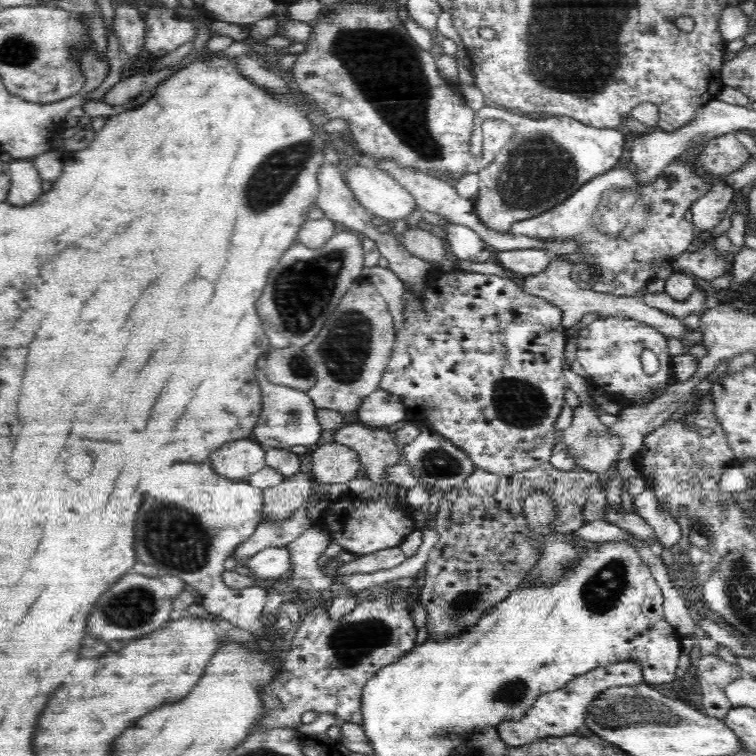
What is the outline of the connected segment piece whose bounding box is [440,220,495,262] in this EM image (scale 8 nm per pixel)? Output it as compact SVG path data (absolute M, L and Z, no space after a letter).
M449 222L440 226L446 233L446 239L450 250L459 259L471 260L474 262L486 262L494 260L495 251L487 246L487 242L482 240L476 232L462 226Z

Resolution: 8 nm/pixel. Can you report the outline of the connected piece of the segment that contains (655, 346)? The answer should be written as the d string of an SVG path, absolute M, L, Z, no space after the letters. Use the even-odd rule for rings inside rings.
M599 317L580 331L577 341L576 360L584 367L588 381L600 387L613 397L613 400L626 407L644 406L642 401L653 385L663 385L668 388L673 383L671 356L668 350L667 338L656 327L637 319ZM644 350L653 352L660 361L660 370L652 376L644 373L640 361Z

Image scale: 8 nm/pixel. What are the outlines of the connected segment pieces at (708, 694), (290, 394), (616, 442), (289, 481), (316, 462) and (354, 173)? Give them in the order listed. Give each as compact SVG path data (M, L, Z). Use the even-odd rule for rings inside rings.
M713 654L706 657L702 655L697 667L697 678L702 688L702 712L712 718L723 720L733 707L724 693L724 688L744 676L744 672L737 671L732 663Z
M263 376L258 382L260 382L263 409L258 415L258 424L251 438L258 442L264 450L316 444L322 436L323 429L317 419L318 409L305 391L272 384Z
M580 403L578 408L573 410L571 423L566 430L561 432L561 438L564 450L568 450L574 456L576 466L588 470L588 473L596 474L602 474L610 470L616 464L616 460L618 460L620 452L624 448L617 432L612 432L611 428L604 426L600 418L596 416L596 412L588 404Z
M298 471L295 475L285 477L276 486L263 489L263 519L281 521L290 518L297 508L307 506L312 485L312 479Z
M324 444L312 454L314 480L326 483L347 483L358 474L360 461L358 453L346 445Z
M354 164L348 170L345 181L352 188L356 200L382 220L407 218L418 209L407 190L398 184L386 171Z

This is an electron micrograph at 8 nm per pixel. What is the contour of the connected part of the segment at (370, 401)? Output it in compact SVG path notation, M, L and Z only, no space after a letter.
M384 389L366 396L356 413L362 425L374 428L387 428L407 418L402 399Z

